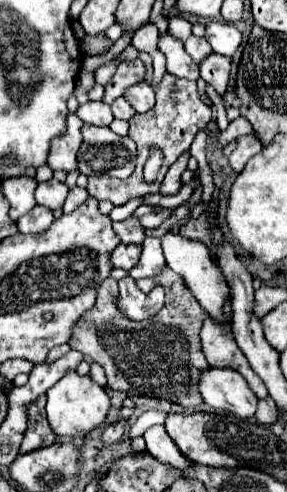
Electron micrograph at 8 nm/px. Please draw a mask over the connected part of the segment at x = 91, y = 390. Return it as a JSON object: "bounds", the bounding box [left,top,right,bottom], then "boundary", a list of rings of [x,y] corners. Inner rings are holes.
{"bounds":[46,372,110,438],"boundary":[[[68,372],[46,392],[46,396],[48,396],[46,414],[48,414],[50,428],[56,436],[86,438],[94,428],[104,424],[110,410],[110,398],[106,390],[94,384],[88,376],[80,376],[78,372]]]}

